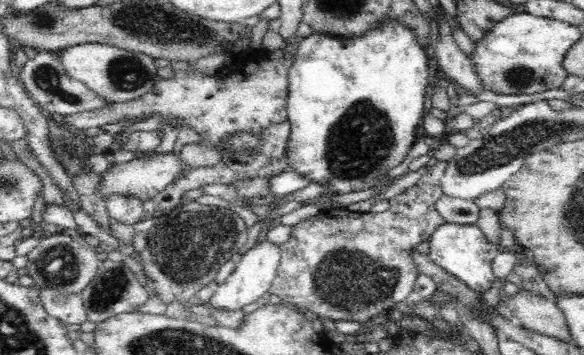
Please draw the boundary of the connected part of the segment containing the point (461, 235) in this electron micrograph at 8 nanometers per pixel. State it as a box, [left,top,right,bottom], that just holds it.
[426,223,499,292]

